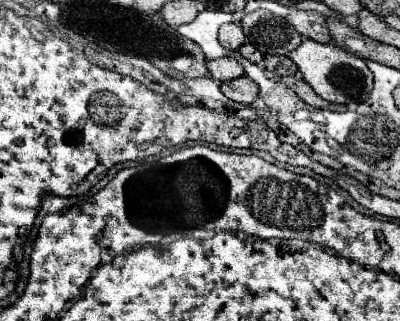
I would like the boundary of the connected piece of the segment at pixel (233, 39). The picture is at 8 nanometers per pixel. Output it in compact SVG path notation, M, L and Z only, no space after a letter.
M227 23L227 25L223 25L219 29L219 43L225 49L237 51L245 43L245 35L243 35L243 31L241 31L241 27L237 23Z

